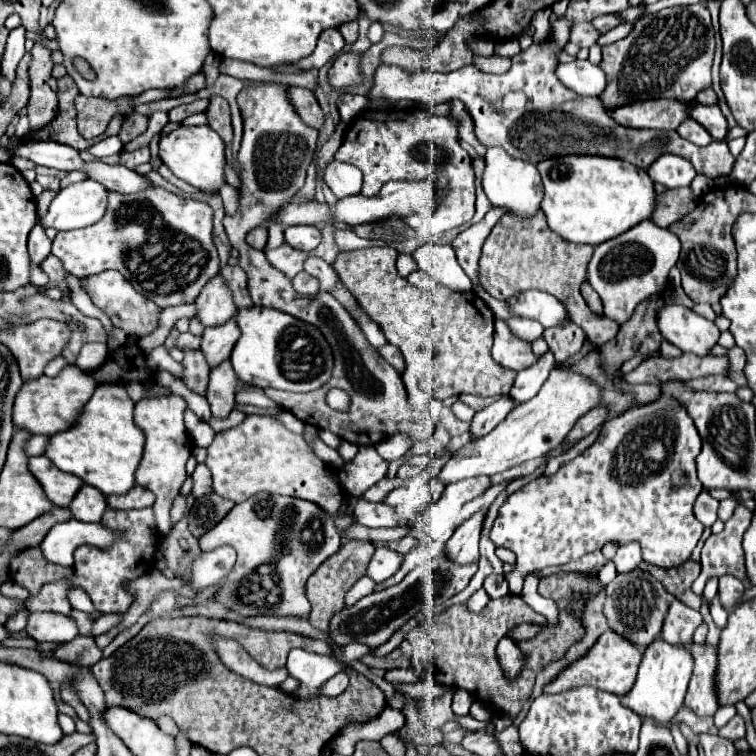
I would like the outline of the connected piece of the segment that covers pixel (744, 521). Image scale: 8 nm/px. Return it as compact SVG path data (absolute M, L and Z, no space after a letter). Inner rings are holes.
M737 506L731 520L725 522L721 534L711 534L701 552L703 570L699 578L693 582L693 592L701 594L707 580L721 578L731 574L739 580L745 580L745 556L743 556L743 534L749 528L751 510L745 506Z

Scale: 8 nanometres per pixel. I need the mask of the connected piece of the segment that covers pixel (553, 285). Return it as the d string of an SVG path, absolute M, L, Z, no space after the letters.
M543 210L535 214L535 218L515 218L515 214L505 214L495 228L491 230L489 238L483 244L483 254L479 260L479 278L493 298L509 298L517 292L535 288L559 298L565 302L567 312L575 316L575 324L583 328L587 340L597 348L615 338L619 326L607 318L597 318L585 304L579 286L585 280L585 270L591 260L593 248L583 244L573 244L559 238L549 226Z

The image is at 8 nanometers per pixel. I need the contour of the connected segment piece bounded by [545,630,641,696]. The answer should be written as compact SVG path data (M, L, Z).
M607 630L589 650L589 654L573 662L567 670L563 670L549 686L545 686L545 692L555 694L561 690L571 690L575 686L595 686L599 690L623 696L635 684L639 662L641 662L641 650L637 646L631 646L631 642L627 642L625 638L619 638L619 634L615 634L613 630Z

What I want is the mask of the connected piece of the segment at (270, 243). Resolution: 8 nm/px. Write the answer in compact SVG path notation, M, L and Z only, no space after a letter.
M269 222L267 248L277 248L283 244L285 226L279 222Z

